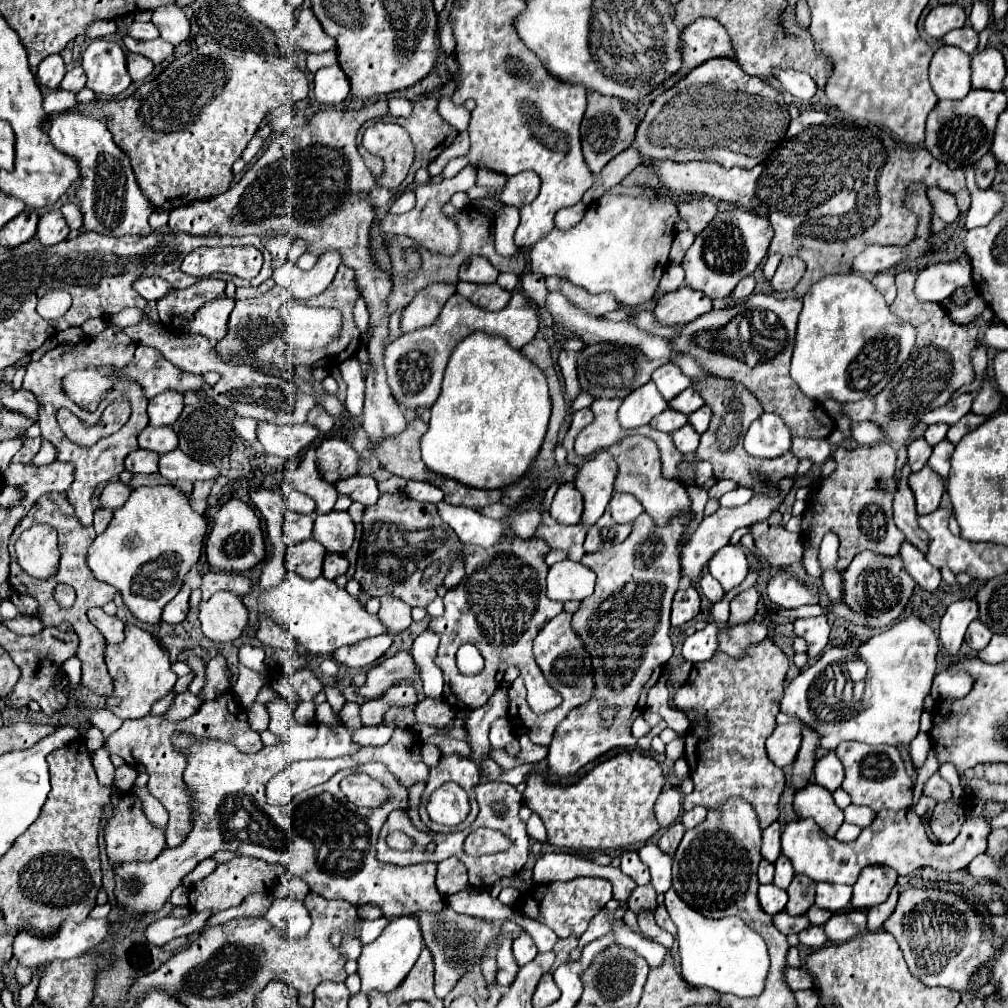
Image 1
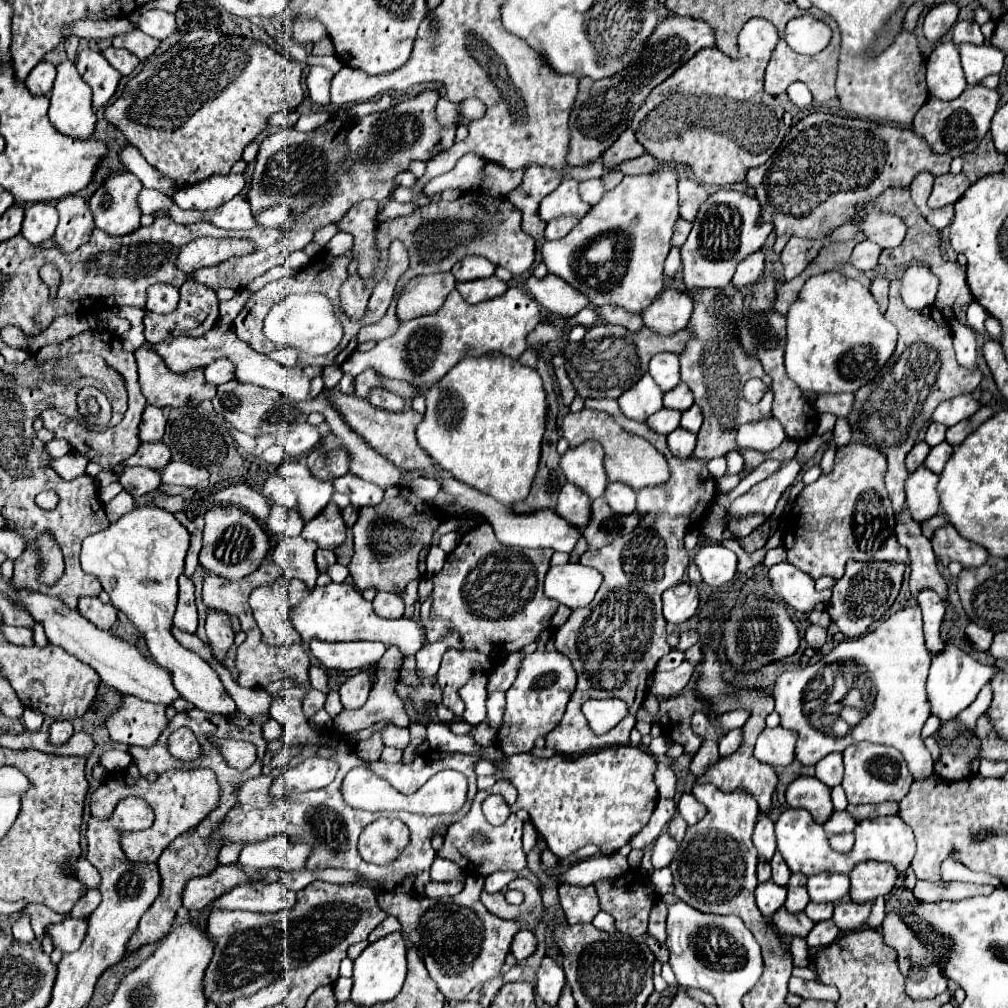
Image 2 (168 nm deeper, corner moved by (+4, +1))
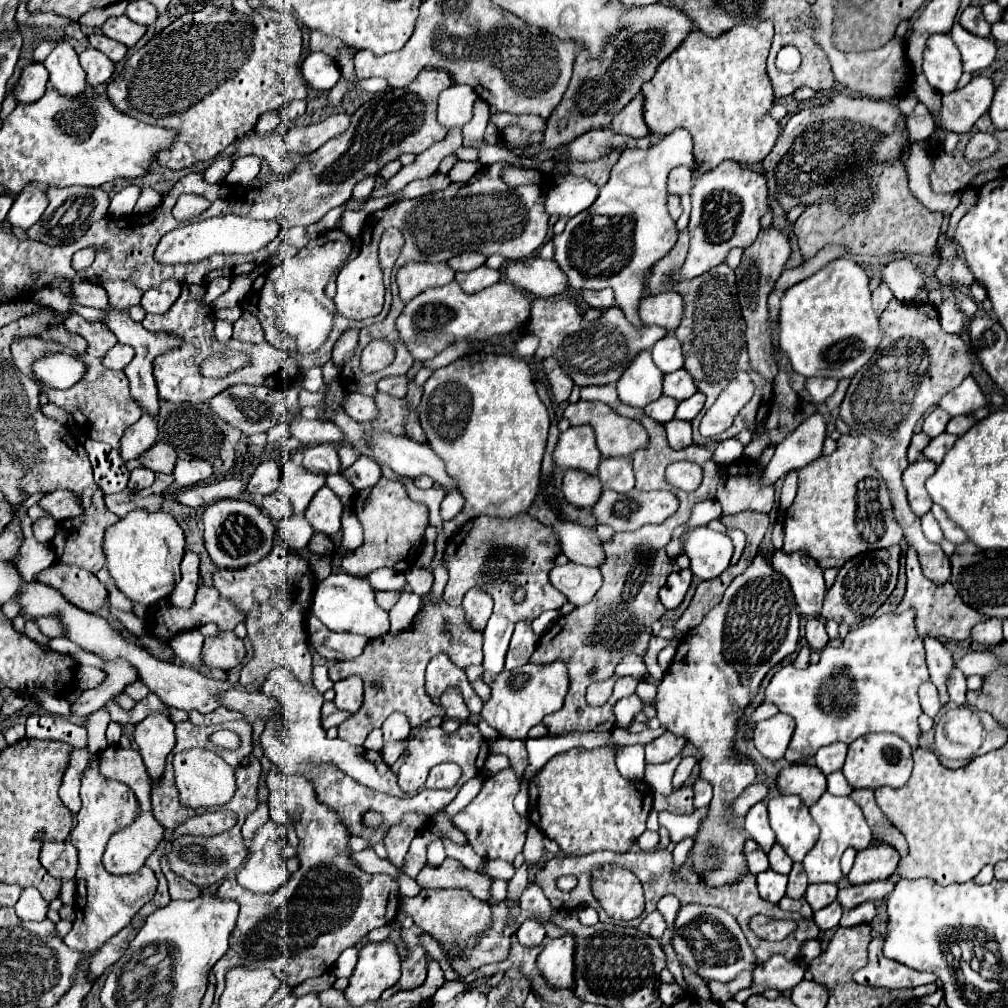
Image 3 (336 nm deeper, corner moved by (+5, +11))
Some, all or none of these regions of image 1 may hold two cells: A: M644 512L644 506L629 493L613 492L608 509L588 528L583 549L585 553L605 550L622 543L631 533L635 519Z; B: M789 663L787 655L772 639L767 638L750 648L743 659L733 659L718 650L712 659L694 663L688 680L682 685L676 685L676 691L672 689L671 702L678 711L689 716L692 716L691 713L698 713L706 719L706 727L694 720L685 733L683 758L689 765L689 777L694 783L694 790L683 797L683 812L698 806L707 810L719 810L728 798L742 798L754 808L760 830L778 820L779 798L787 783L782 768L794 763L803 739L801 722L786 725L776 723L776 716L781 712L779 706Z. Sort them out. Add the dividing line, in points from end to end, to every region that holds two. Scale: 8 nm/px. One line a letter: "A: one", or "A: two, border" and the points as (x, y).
A: two, border (608, 509), (611, 517), (616, 522), (630, 524)
B: two, border (777, 725), (766, 738), (764, 746), (767, 756), (781, 768)

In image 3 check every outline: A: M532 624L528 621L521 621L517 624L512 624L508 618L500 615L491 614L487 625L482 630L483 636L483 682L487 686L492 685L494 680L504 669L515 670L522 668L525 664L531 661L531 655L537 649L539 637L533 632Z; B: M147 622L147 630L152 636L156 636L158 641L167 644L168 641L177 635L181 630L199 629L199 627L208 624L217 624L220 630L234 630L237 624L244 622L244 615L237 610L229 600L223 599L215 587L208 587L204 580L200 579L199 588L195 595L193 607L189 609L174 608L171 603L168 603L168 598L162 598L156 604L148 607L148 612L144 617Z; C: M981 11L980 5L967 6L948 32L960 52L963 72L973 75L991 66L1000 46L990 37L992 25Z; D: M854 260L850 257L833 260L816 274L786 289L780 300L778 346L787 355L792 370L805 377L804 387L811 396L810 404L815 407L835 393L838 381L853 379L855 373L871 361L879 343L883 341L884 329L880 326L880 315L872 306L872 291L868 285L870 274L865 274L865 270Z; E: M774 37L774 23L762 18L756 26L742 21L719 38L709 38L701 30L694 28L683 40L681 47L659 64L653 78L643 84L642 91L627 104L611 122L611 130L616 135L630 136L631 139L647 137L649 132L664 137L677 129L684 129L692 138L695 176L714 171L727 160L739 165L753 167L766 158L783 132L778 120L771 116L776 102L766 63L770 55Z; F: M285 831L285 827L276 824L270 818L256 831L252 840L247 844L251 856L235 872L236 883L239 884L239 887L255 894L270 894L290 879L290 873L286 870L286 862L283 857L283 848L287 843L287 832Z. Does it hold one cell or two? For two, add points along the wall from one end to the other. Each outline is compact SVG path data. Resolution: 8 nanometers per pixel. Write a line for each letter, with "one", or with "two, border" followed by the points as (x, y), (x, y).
A: two, border (515, 624), (504, 655), (504, 668)
B: one
C: two, border (957, 22), (972, 33), (989, 37)
D: two, border (805, 378), (819, 376), (838, 380)
E: two, border (640, 92), (642, 96), (642, 118), (649, 131)
F: one

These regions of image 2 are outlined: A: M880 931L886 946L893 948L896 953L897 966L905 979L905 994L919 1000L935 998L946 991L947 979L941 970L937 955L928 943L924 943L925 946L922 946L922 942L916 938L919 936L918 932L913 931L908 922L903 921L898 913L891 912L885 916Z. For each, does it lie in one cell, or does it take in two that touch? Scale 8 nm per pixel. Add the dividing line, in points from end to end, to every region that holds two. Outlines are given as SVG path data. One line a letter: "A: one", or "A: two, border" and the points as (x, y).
A: one

